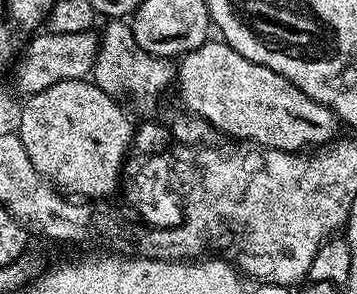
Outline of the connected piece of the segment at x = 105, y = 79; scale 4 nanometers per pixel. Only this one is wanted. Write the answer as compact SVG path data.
M112 19L107 22L104 30L99 30L100 46L94 59L94 67L90 74L93 85L97 85L106 95L124 99L129 93L140 105L152 105L156 96L174 81L174 65L169 58L155 57L142 47L138 47L138 39L134 39L131 24L124 19Z

